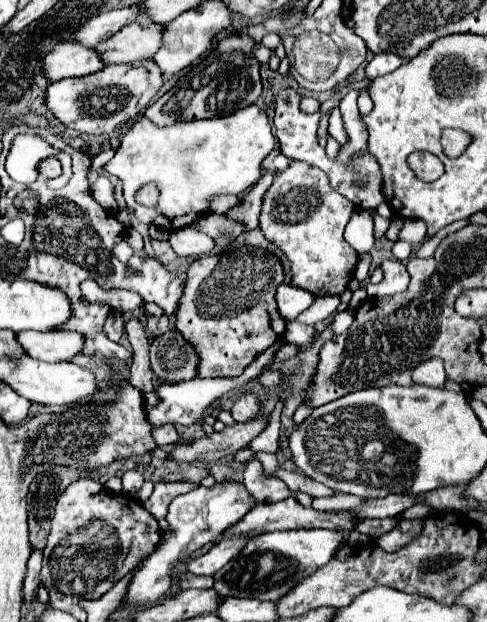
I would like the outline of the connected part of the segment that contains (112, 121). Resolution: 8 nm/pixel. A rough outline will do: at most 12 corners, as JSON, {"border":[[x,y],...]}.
{"border":[[152,60],[50,84],[46,104],[78,132],[140,116],[162,84]]}

